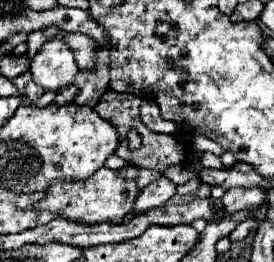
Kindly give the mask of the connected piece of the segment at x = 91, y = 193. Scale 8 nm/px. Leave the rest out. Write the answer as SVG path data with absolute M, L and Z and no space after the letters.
M102 167L94 175L90 175L84 181L54 181L46 189L46 197L34 203L34 211L50 211L56 213L58 217L64 217L74 223L86 223L86 225L96 225L96 223L120 223L126 213L130 213L130 205L134 203L134 197L138 195L138 187L134 181L126 181L118 177L116 171Z

